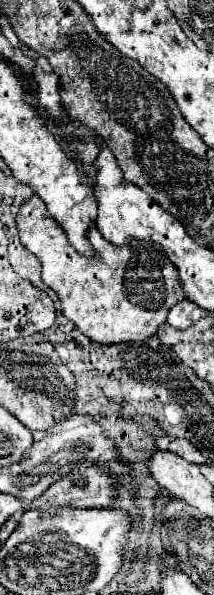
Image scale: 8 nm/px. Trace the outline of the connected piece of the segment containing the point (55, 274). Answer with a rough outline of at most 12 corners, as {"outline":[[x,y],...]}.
{"outline":[[36,195],[22,245],[94,343],[146,341],[184,301],[150,241],[84,257]]}

